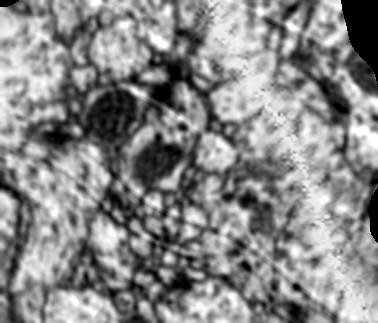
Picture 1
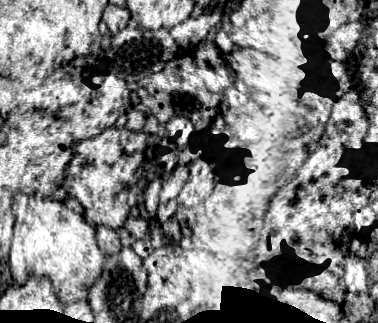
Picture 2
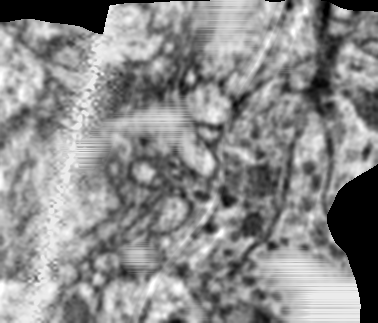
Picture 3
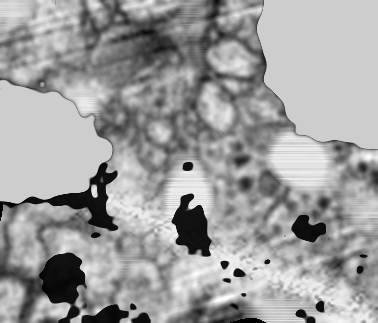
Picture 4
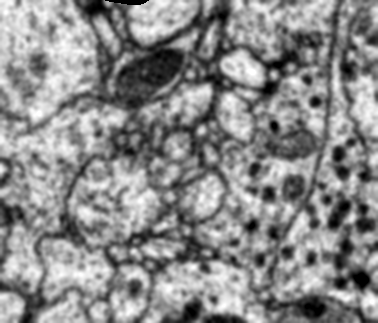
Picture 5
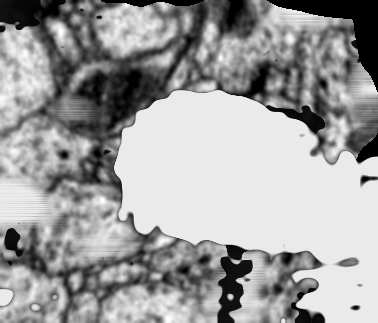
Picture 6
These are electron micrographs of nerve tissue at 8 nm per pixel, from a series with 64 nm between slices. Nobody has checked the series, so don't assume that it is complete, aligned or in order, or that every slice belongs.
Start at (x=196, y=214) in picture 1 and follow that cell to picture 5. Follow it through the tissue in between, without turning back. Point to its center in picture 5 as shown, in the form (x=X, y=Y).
(x=201, y=197)

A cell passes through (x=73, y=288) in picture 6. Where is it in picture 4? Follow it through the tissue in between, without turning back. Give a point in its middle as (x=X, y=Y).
(x=131, y=248)

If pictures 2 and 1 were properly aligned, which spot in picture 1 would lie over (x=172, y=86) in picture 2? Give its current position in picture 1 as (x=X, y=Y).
(x=151, y=149)

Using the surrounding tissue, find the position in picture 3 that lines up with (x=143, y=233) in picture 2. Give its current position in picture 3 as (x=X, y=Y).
(x=104, y=263)

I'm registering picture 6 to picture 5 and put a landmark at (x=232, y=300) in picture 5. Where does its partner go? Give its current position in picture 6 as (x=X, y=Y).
(x=180, y=321)

